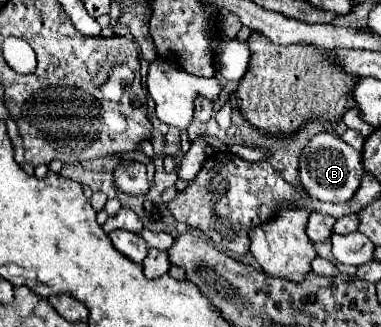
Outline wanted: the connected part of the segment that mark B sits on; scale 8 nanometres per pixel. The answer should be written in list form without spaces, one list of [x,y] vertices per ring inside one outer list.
[[[318,133],[314,135],[308,145],[302,149],[298,157],[300,165],[300,183],[312,199],[330,201],[330,203],[346,203],[360,187],[360,177],[364,173],[362,155],[344,143],[334,133]]]

